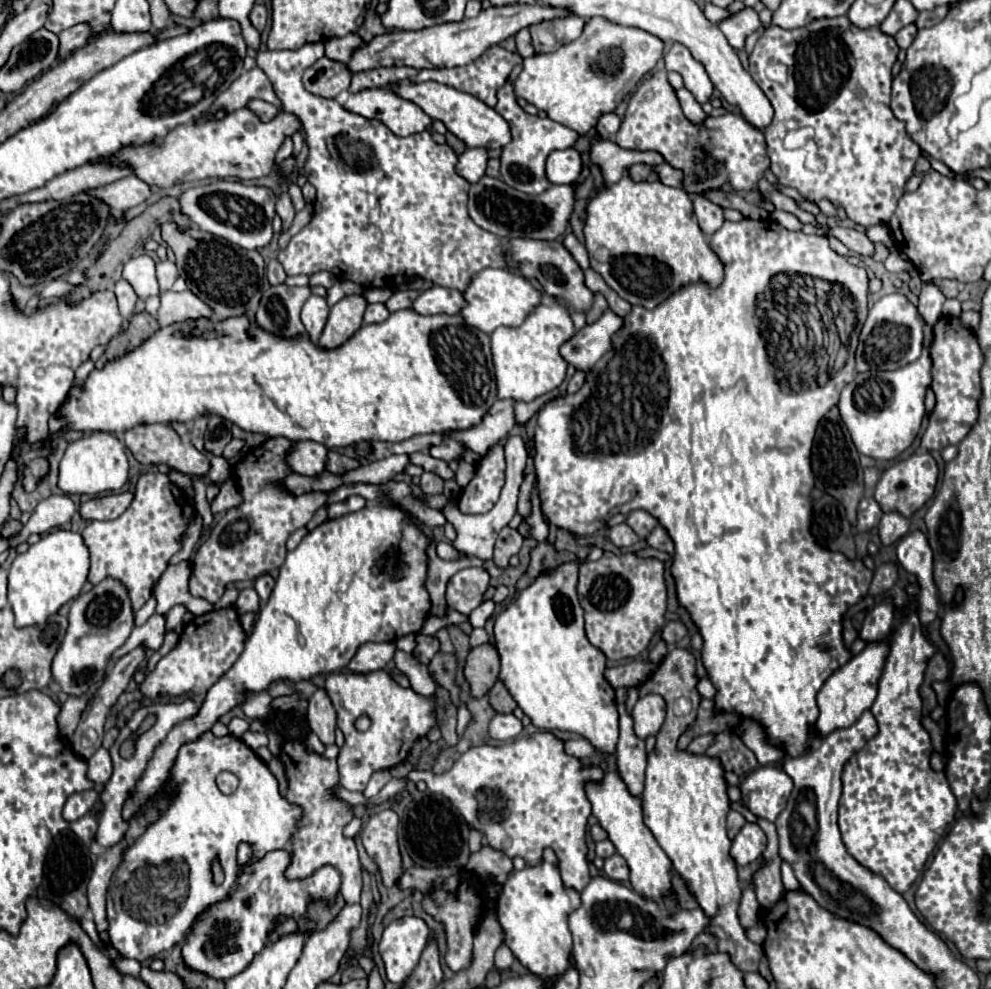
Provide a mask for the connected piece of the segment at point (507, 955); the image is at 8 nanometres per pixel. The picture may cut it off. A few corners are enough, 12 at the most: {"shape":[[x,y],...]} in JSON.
{"shape":[[507,945],[495,951],[495,967],[509,969],[515,955]]}

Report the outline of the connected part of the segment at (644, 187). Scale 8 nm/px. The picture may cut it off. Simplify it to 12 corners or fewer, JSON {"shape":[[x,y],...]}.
{"shape":[[603,185],[587,203],[591,267],[631,305],[723,265],[691,195]]}

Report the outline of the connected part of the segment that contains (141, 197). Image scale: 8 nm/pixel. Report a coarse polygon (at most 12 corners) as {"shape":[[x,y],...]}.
{"shape":[[139,177],[91,189],[111,209],[131,209],[151,199]]}

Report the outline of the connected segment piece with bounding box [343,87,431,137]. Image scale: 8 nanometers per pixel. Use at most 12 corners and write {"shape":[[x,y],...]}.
{"shape":[[391,87],[351,93],[343,109],[401,137],[431,127]]}

